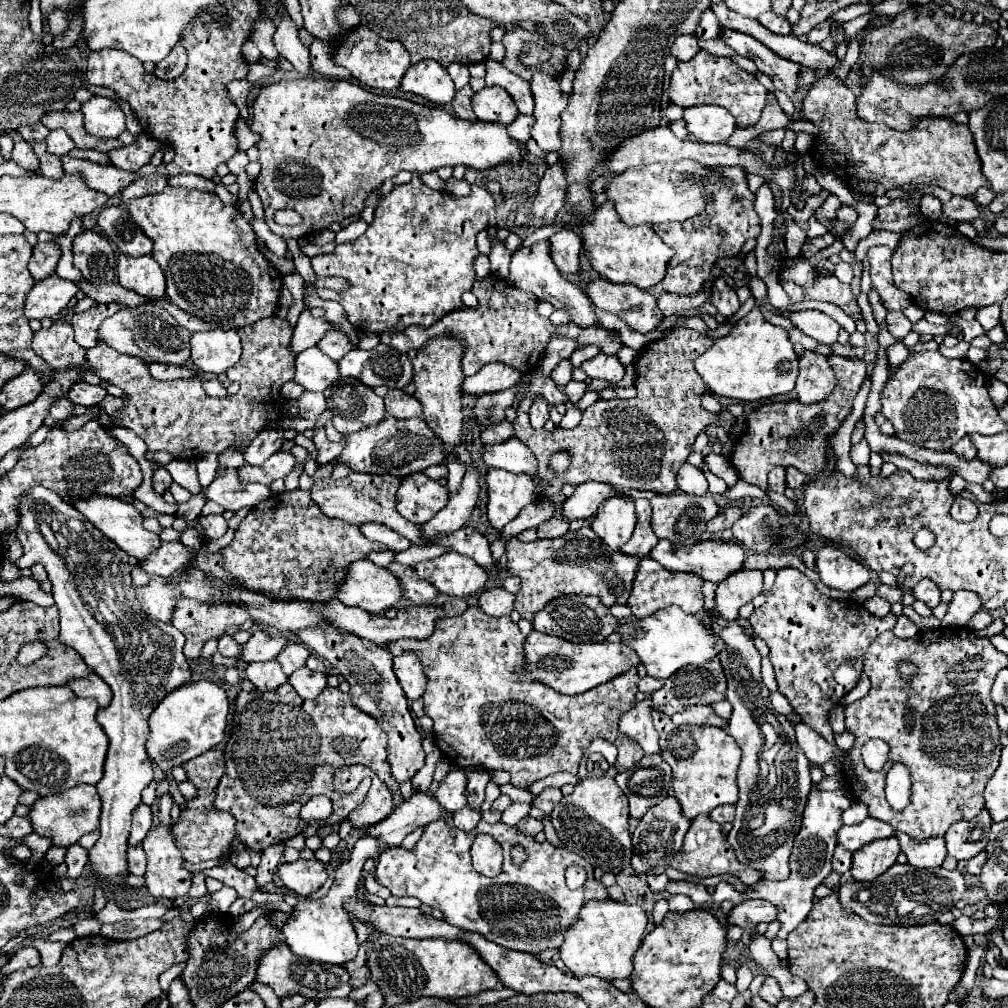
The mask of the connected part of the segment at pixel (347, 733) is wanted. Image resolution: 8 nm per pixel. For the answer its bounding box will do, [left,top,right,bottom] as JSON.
[215,684,403,850]

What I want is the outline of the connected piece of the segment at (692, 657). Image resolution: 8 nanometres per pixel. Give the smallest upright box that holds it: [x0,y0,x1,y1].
[617,606,725,680]

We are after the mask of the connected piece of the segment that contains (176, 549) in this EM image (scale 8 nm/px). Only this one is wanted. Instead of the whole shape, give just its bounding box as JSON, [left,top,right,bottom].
[139,542,193,578]

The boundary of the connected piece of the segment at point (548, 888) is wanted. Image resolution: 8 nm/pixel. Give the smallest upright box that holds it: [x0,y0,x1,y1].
[375,820,607,956]

